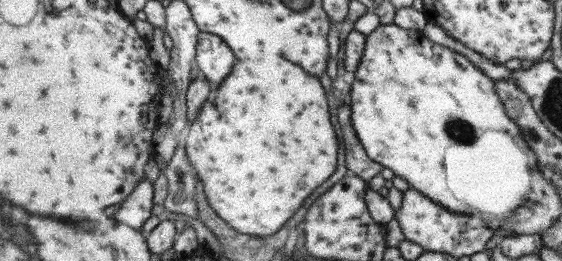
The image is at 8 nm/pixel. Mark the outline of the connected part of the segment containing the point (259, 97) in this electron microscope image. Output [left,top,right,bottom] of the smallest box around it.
[186,60,340,236]

